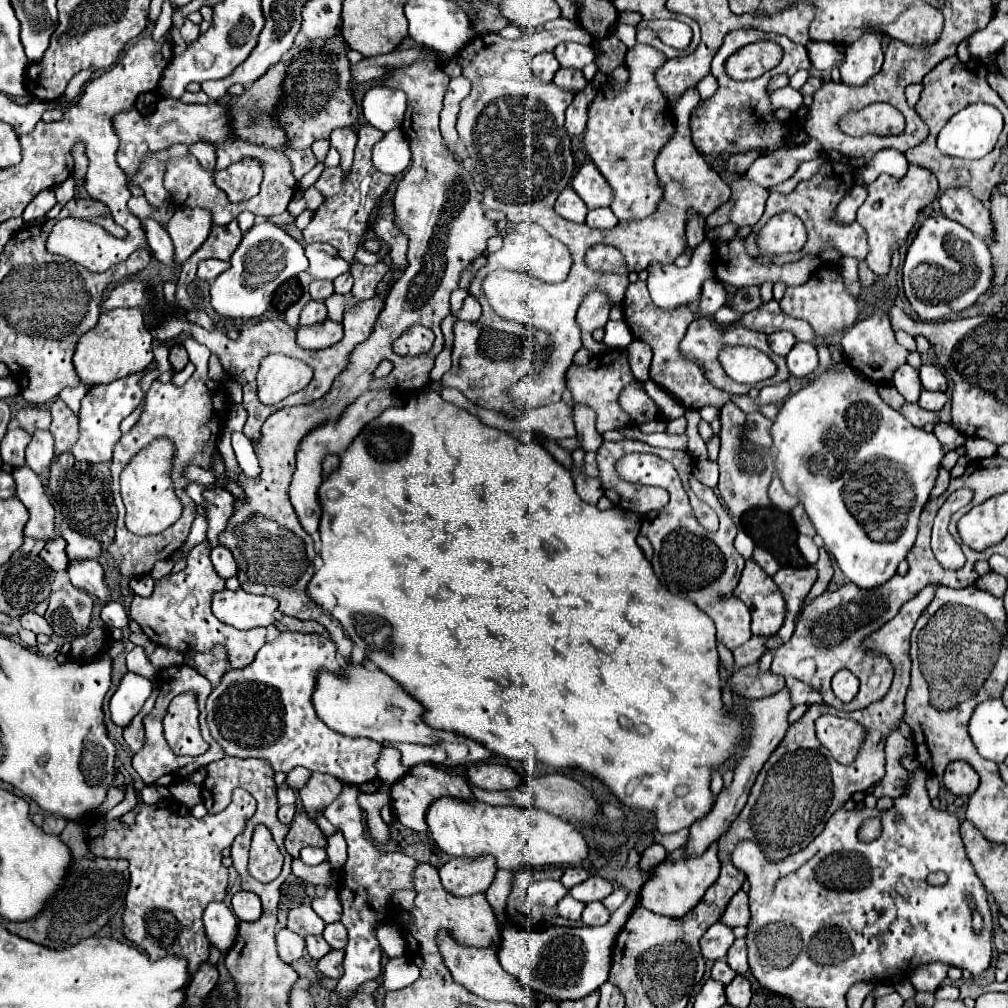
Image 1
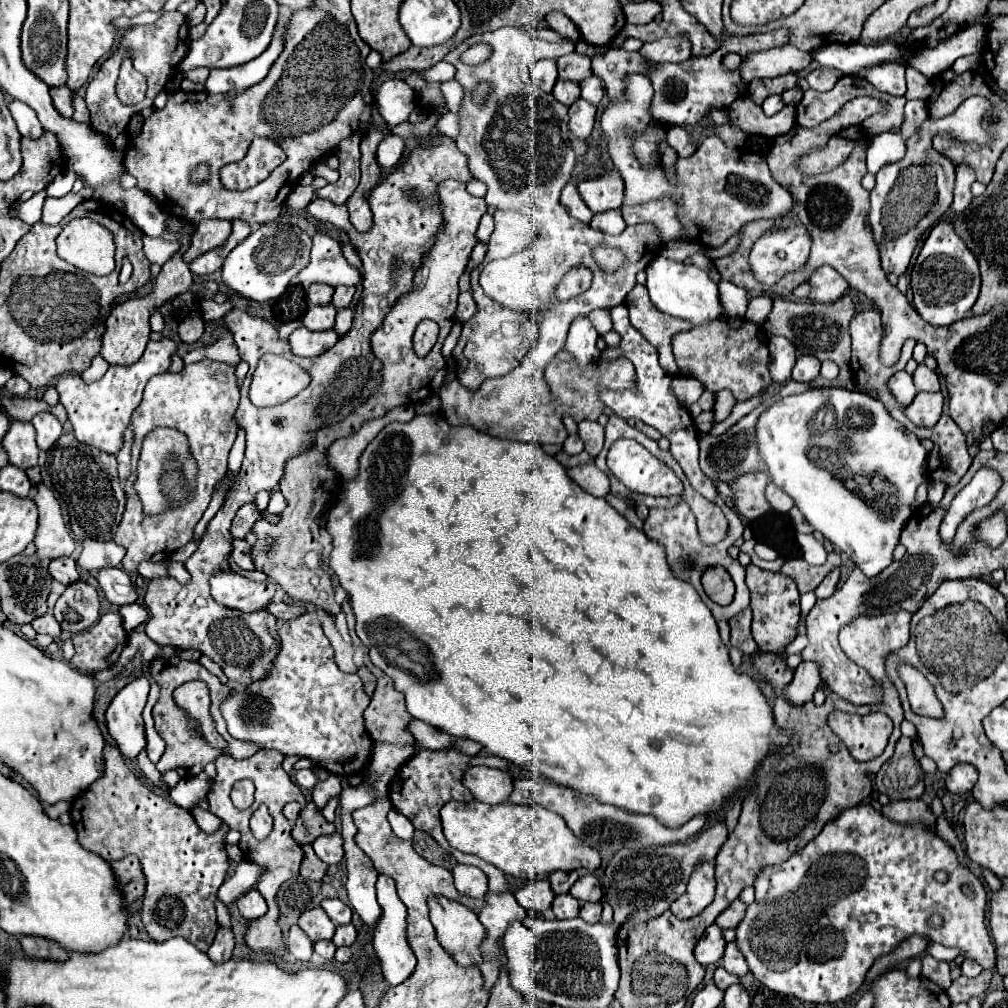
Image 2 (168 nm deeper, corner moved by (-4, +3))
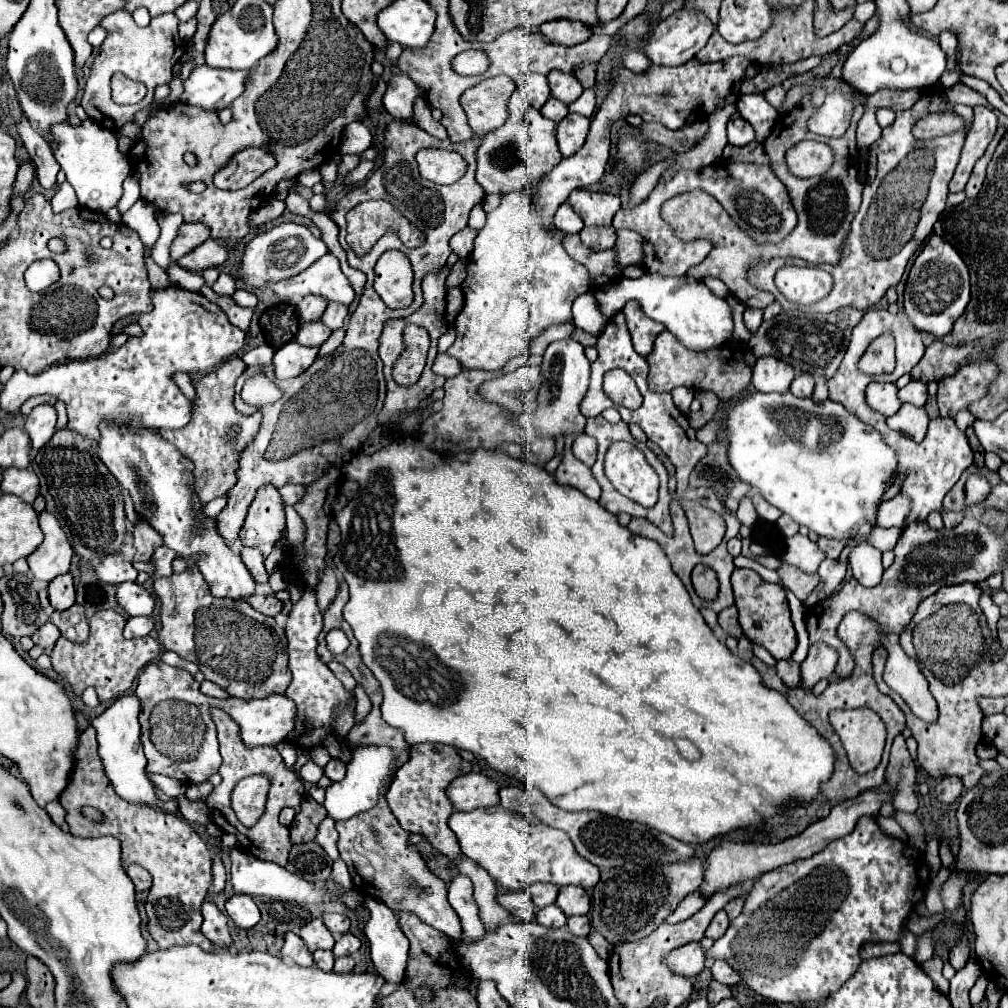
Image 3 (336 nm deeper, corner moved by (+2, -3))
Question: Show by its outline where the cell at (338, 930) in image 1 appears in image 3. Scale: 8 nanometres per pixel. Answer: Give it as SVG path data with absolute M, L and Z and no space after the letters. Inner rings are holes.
M343 934L337 942L335 942L335 948L333 948L333 954L335 956L351 956L353 952L357 952L361 946L361 942L353 936L353 934Z

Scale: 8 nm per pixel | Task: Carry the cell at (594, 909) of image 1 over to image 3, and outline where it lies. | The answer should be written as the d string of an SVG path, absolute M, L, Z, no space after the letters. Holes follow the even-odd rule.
M571 916L567 920L567 928L575 934L575 936L587 936L591 932L591 922L587 916Z

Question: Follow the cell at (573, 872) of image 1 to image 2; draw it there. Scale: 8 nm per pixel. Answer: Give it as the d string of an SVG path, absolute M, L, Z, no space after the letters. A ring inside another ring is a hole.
M551 872L549 874L549 884L555 894L567 894L569 888L575 884L581 872Z

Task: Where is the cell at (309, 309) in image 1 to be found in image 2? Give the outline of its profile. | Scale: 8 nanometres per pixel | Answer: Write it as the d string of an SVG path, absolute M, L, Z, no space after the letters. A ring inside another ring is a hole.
M327 304L327 306L313 306L307 310L307 314L303 316L303 326L315 332L323 332L323 330L331 330L335 324L335 314L337 310Z

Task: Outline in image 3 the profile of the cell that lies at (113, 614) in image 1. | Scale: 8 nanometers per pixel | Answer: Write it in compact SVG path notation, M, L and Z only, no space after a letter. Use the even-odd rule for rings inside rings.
M135 616L135 618L127 618L123 636L125 638L137 638L137 636L147 636L153 630L153 620L147 616Z

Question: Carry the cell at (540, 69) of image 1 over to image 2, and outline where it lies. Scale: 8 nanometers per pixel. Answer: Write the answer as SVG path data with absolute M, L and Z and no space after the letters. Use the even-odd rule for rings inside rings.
M539 60L531 66L531 80L543 88L545 92L551 92L557 82L557 64L555 60Z

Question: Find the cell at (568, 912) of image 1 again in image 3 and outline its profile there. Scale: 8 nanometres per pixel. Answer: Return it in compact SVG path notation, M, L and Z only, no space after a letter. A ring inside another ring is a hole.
M553 904L553 906L539 910L535 916L535 922L541 926L547 926L547 928L561 928L567 924L567 916L563 914L563 910L557 904Z

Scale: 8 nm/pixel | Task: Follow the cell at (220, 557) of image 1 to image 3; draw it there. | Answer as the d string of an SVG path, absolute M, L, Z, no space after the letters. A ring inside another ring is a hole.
M243 546L243 548L239 550L239 556L241 556L243 564L247 566L247 570L251 572L253 580L259 582L259 584L265 584L267 578L269 578L269 574L267 574L267 570L265 570L265 566L263 566L261 552L255 550L255 548L245 548L245 546Z

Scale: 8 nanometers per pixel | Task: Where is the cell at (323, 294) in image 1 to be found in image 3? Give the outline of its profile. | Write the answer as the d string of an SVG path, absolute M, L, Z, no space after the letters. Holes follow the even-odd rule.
M313 294L305 296L305 298L299 302L299 306L297 306L297 310L299 310L299 314L301 314L301 318L303 318L305 322L315 322L315 320L319 320L319 318L323 316L325 308L327 308L327 300L325 300L325 298L319 298L319 296L313 296Z

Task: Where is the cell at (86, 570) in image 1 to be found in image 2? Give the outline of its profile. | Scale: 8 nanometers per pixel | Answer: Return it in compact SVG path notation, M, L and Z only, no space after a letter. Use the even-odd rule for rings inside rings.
M105 568L97 574L97 582L101 584L107 600L117 606L137 602L137 588L131 582L131 576L121 568Z

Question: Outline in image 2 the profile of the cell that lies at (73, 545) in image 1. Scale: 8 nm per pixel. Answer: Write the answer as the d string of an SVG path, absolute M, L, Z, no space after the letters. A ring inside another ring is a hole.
M85 540L77 564L95 574L103 568L119 568L123 556L125 556L123 546L119 546L115 542Z

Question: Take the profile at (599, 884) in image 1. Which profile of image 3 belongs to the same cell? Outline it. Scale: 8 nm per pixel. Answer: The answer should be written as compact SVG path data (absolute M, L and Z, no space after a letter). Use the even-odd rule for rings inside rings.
M561 886L559 888L559 896L557 896L557 906L561 906L561 910L567 916L575 916L575 914L587 914L591 908L591 898L587 894L585 888L581 886Z

